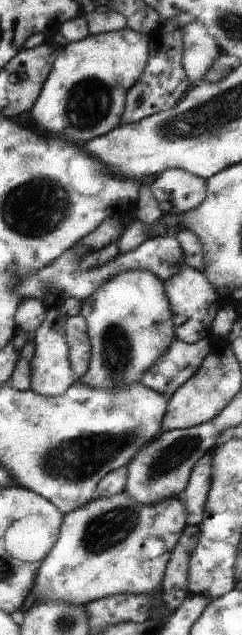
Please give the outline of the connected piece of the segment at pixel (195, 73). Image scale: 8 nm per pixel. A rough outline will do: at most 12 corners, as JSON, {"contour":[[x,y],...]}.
{"contour":[[202,21],[183,32],[183,67],[195,85],[222,53]]}

